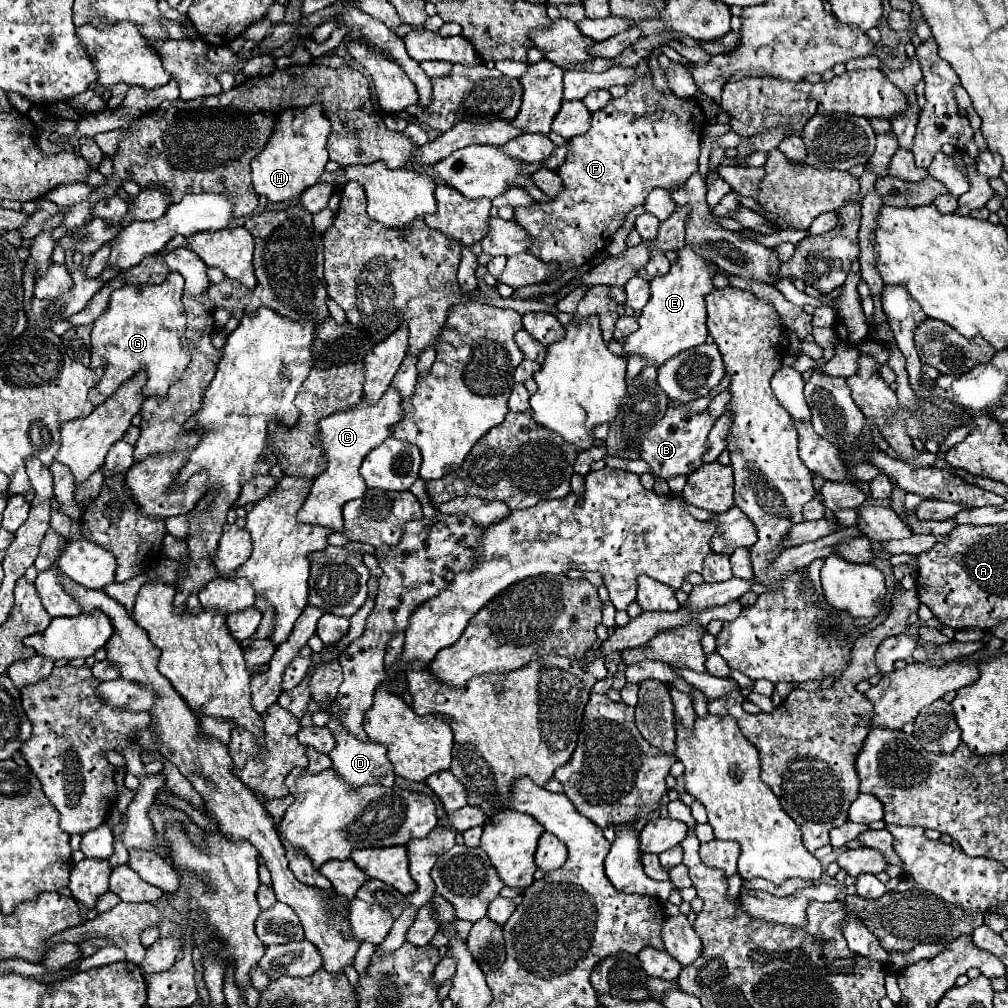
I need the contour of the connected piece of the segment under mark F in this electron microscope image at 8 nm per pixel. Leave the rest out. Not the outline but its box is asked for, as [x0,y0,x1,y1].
[515,58,707,280]

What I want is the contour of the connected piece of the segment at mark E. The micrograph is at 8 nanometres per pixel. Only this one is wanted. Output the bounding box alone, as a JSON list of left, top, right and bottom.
[623,246,715,364]

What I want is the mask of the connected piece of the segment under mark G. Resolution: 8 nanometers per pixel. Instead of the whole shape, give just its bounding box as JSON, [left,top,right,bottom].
[91,272,189,398]

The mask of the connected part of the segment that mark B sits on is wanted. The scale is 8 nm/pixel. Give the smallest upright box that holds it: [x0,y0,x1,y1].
[641,402,715,480]

